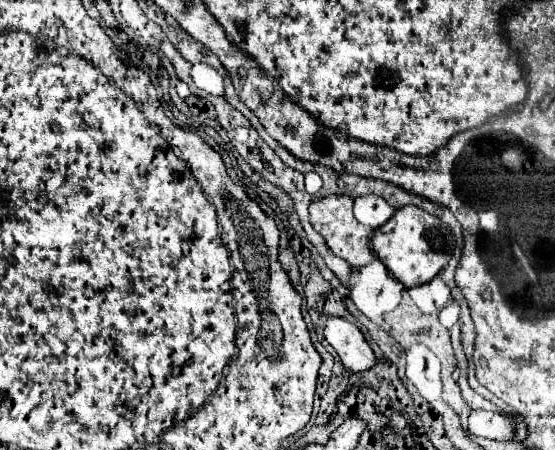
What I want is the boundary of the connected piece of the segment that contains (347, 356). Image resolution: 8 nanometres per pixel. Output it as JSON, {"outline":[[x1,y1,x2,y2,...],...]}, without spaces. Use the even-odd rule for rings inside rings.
{"outline":[[330,316,324,326,324,338,336,350,348,370,362,372,376,364,376,356,368,346,362,330,352,322,338,316]]}

